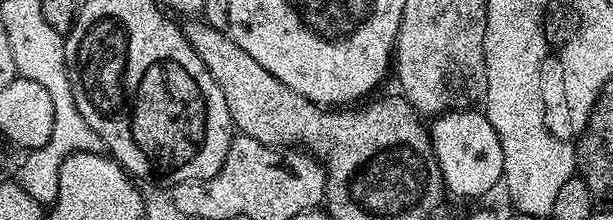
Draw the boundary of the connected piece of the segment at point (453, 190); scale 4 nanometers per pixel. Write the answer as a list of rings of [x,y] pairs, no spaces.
[[[477,108],[455,109],[435,116],[433,121],[429,126],[430,138],[449,196],[451,193],[454,197],[482,197],[503,180],[504,147],[500,147],[500,135],[496,135],[496,127],[492,127],[485,112]]]

